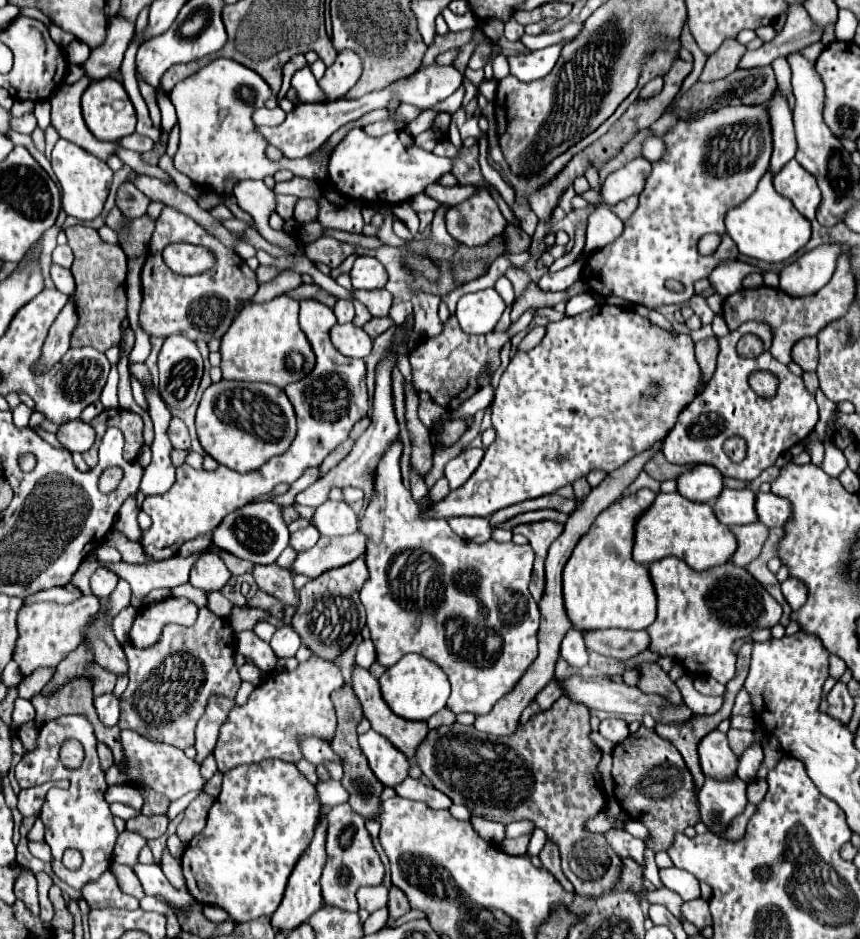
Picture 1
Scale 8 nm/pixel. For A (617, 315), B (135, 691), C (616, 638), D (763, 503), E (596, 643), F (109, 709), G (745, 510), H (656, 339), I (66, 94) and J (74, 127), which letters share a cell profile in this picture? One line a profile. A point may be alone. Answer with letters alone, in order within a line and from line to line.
A H
B
C E
D
F
G
I J

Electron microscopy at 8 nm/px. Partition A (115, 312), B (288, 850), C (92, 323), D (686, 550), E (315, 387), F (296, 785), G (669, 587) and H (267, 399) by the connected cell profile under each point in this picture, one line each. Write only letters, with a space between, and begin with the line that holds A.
A C
B F
D
E
G
H

